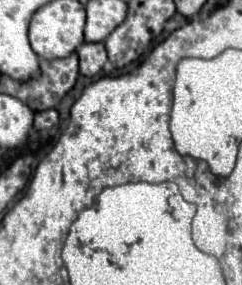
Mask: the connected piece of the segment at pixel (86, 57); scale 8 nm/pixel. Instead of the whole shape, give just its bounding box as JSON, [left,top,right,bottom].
[77,43,107,77]

